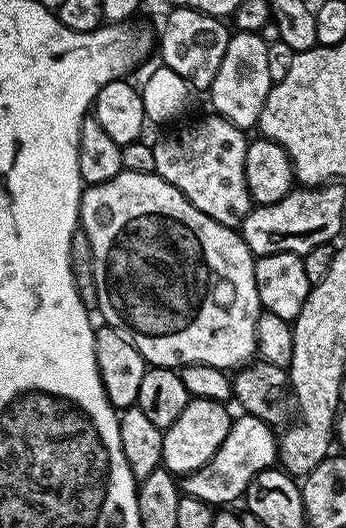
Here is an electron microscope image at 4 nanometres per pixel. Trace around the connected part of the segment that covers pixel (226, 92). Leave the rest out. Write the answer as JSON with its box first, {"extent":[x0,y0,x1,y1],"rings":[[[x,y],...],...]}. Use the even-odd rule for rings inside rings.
{"extent":[207,31,271,129],"rings":[[[237,31],[230,34],[227,53],[223,53],[223,65],[219,65],[219,73],[215,73],[215,81],[207,92],[208,98],[213,98],[212,110],[216,114],[242,129],[257,127],[257,118],[261,115],[261,110],[267,101],[267,93],[271,86],[269,53],[271,53],[271,47],[261,39],[260,34],[252,31]]]}

